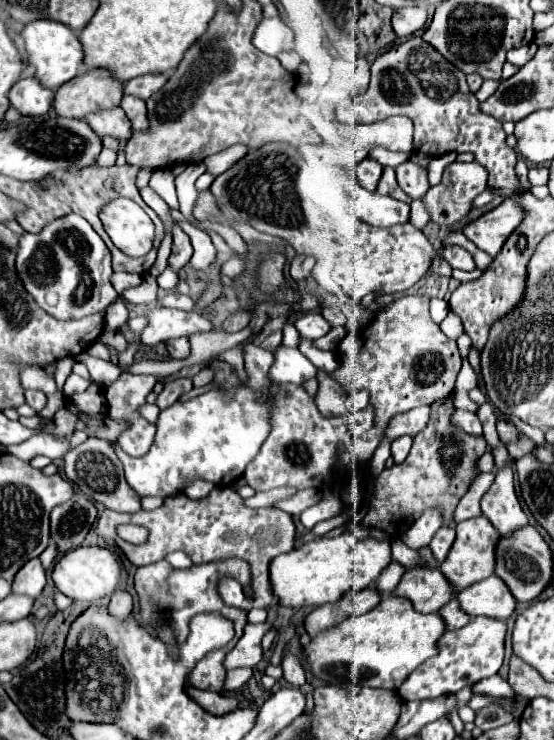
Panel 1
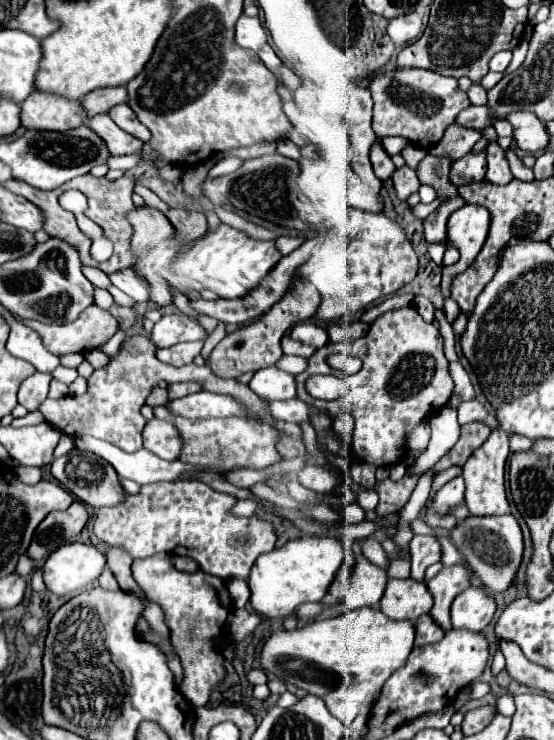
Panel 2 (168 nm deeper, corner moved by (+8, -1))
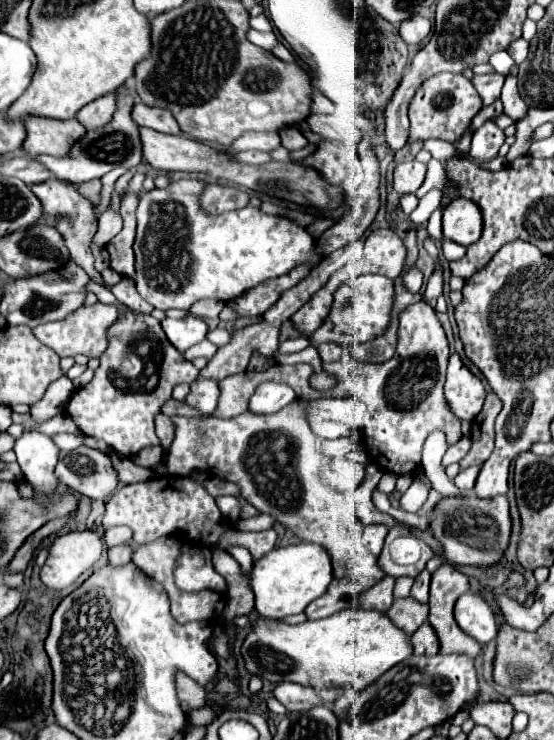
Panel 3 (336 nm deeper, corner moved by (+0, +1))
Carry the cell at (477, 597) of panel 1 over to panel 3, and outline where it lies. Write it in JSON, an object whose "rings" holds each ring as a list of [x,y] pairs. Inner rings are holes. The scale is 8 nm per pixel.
{"rings":[[[462,594],[454,606],[454,618],[458,626],[480,644],[488,644],[496,638],[496,620],[494,612],[482,596],[476,594]]]}

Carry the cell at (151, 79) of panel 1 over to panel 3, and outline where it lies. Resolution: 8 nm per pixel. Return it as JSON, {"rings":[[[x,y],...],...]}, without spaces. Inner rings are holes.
{"rings":[[[112,92],[108,96],[100,96],[100,98],[92,100],[84,108],[80,108],[76,118],[86,128],[100,128],[100,126],[108,124],[108,120],[112,118],[112,114],[116,110],[118,110],[118,92]]]}

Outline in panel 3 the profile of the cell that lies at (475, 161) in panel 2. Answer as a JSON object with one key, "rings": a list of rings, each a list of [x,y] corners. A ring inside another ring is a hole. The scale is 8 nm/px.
{"rings":[[[484,122],[472,136],[470,158],[480,166],[498,156],[500,146],[504,144],[504,132],[494,122]]]}

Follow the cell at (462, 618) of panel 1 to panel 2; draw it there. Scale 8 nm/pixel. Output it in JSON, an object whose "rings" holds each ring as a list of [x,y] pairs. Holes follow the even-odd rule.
{"rings":[[[428,614],[420,616],[414,624],[416,628],[416,640],[414,640],[414,646],[426,646],[426,644],[436,644],[440,642],[440,638],[444,638],[444,630],[432,622],[432,618]]]}

